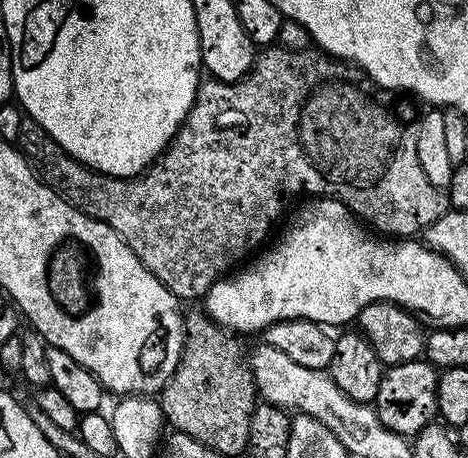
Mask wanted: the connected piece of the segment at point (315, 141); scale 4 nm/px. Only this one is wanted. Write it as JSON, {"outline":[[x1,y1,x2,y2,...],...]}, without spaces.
{"outline":[[266,46,255,55,250,73,242,77,241,80,228,81,206,78,199,83,194,105,190,107,184,122,178,127,177,134,170,139,166,149,162,151,162,155,141,175,123,178,121,176,109,177,105,176,103,172,95,172,94,169,86,167,65,152,46,133,44,126,40,126,35,120,29,118,23,118,20,122,20,134,16,141,16,147,30,163,30,167,38,173,43,184,47,184,52,191,60,194,68,203,76,205,84,214,97,220,103,220,108,226,112,226,112,230,116,230,116,234,120,234,120,238,124,238,124,242,132,250,132,254,136,254,136,258,140,258,143,266,173,296,177,296,179,301,186,302,186,300,196,299,197,296,198,299,205,297,206,291,231,271,230,263,237,256,244,255,249,248,254,248,257,244,263,243,262,245,265,245,267,243,265,240,266,235,270,232,270,223,285,210,290,196,339,200,344,206,348,206,348,210,353,212,359,221,365,222,371,229,379,228,379,230,374,230,390,238,417,237,419,234,425,233,426,228,432,226,432,222,436,222,446,212,451,211,452,205,449,195,443,189,432,186,432,182,428,182,428,177,424,175,424,170,420,167,420,157,416,154,415,125,409,124,394,109,393,99,395,100,395,97,387,89,374,83,362,69,346,63,345,60,328,56,321,50,297,52,281,46]]}

